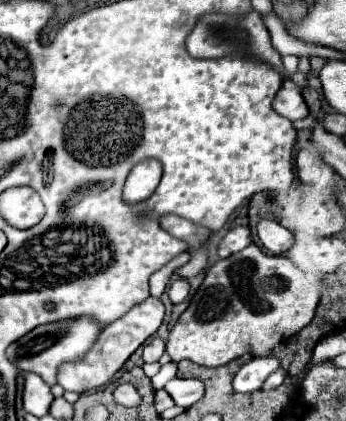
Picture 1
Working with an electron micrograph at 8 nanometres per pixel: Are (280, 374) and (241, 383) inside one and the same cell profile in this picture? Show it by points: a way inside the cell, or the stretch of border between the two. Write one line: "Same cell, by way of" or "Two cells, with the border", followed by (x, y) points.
Two cells, with the border (262, 390), (263, 383), (265, 383), (267, 377), (269, 377), (271, 373), (274, 373), (280, 366)

